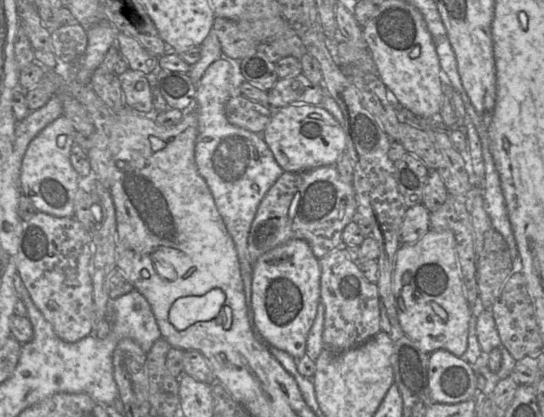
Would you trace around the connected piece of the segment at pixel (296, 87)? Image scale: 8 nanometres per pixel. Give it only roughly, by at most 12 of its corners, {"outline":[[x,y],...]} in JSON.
{"outline":[[301,73],[277,80],[269,107],[319,105],[325,94]]}

